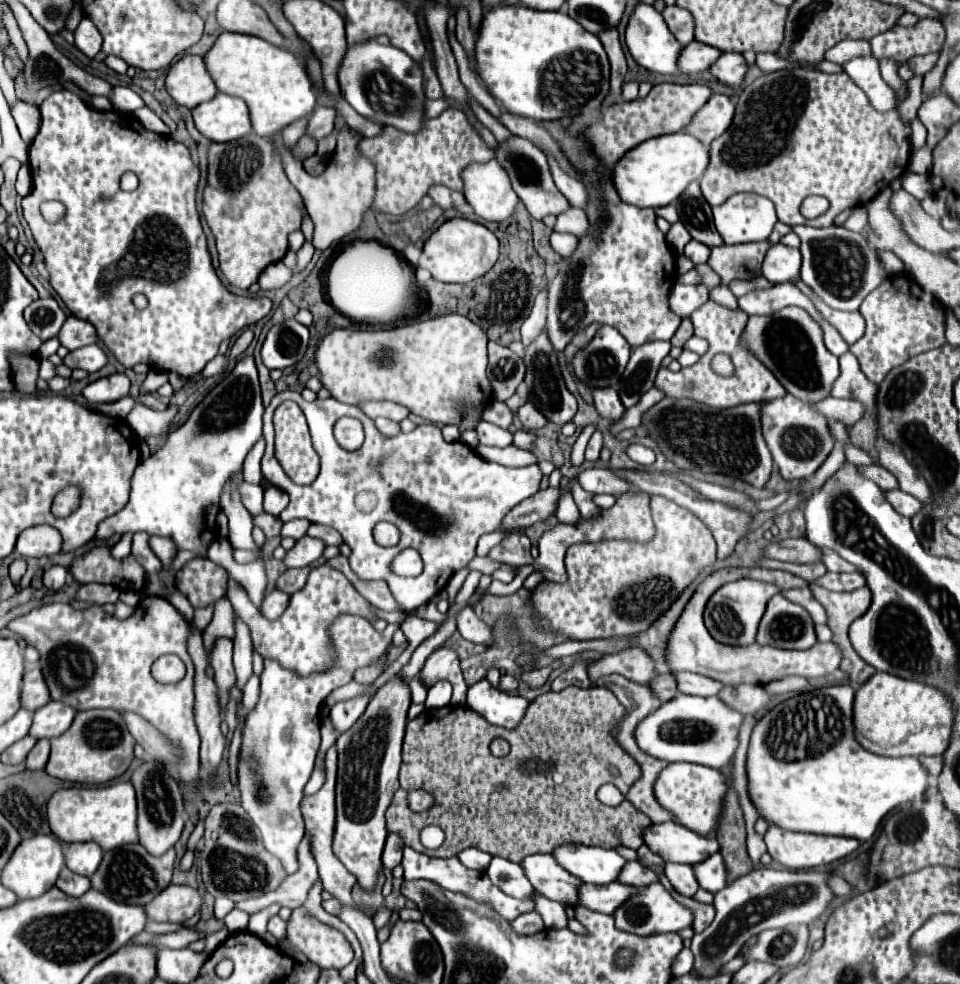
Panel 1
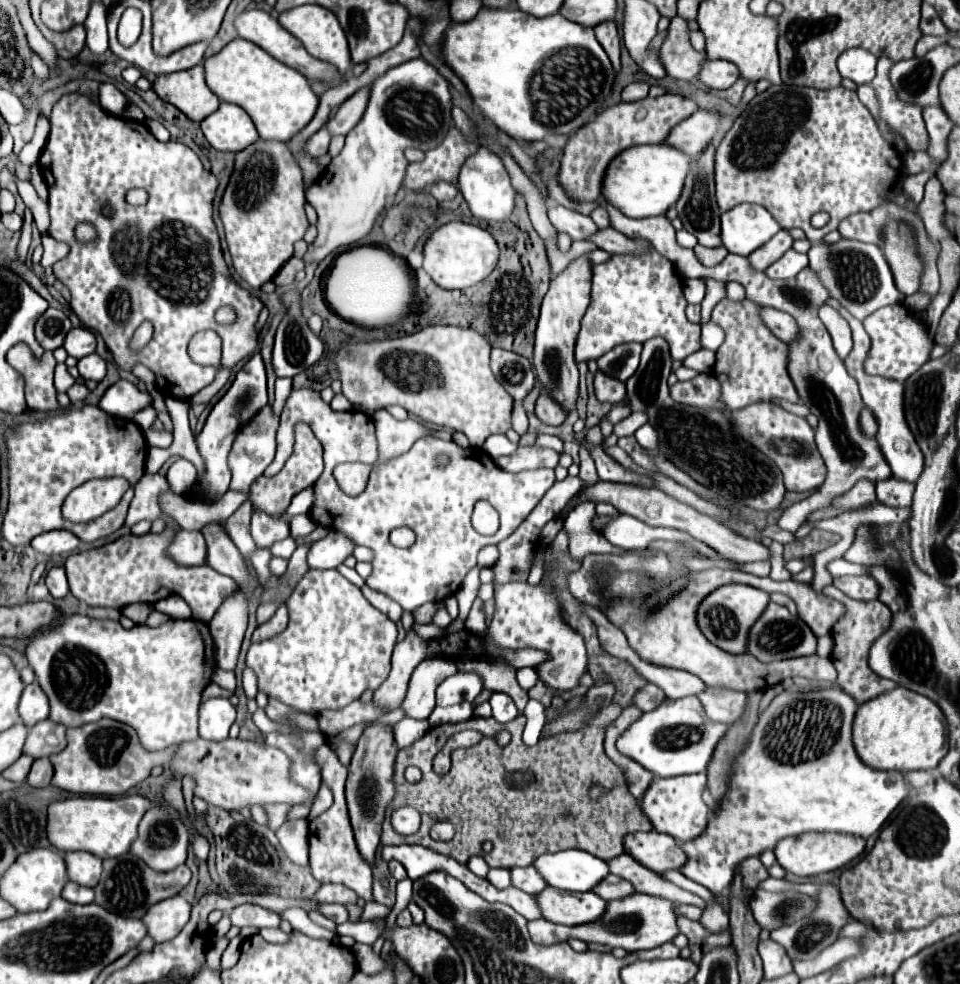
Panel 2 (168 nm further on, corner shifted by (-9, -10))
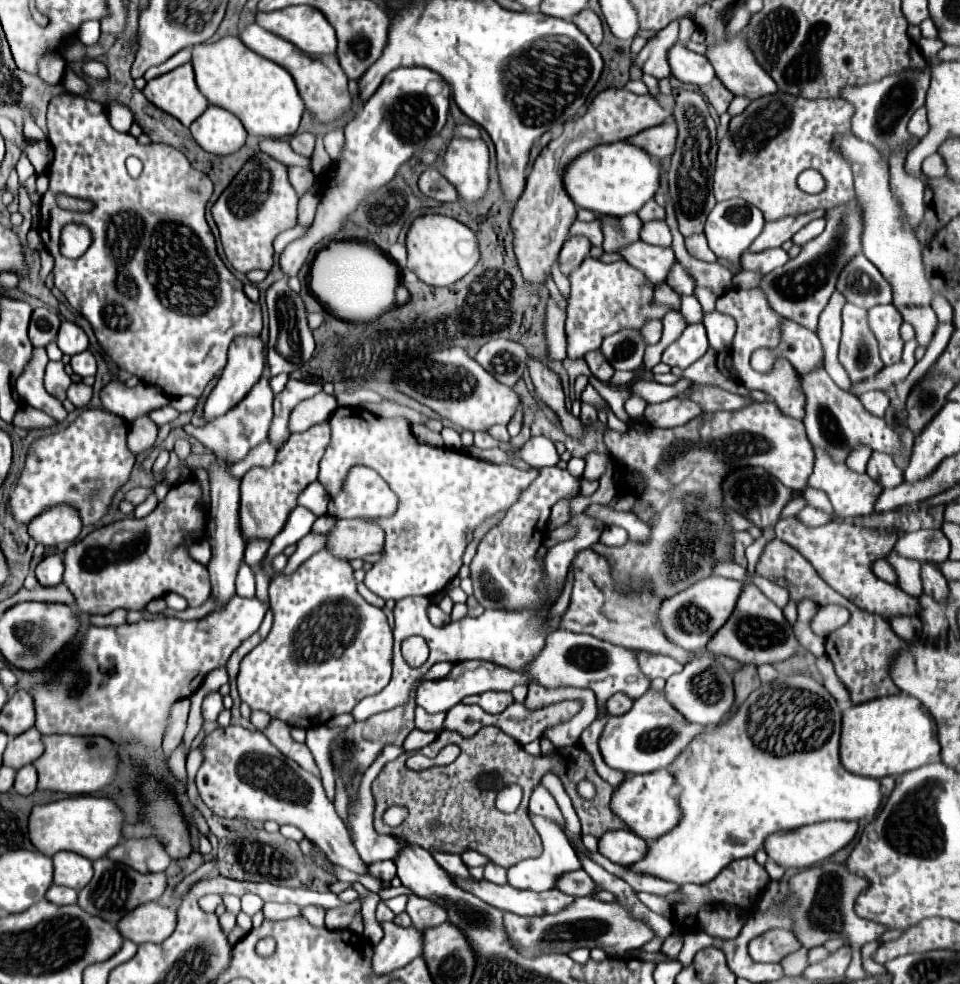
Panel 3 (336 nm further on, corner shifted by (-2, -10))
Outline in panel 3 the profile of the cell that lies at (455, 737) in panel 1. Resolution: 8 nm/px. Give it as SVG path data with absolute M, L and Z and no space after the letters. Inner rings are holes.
M486 726L472 738L462 738L458 732L440 732L438 738L424 746L420 754L434 758L446 744L458 744L462 754L454 760L454 764L448 766L432 766L422 772L414 772L406 768L406 752L402 752L396 760L388 762L376 780L372 782L372 794L376 800L376 812L374 812L374 828L380 834L388 834L394 838L404 838L408 842L414 842L430 852L450 852L450 854L462 854L466 850L478 850L484 856L490 858L490 862L510 868L526 858L538 858L542 854L542 840L534 832L534 826L528 818L528 798L534 788L534 784L540 782L540 778L546 774L546 770L556 772L562 778L562 784L572 798L574 810L582 822L582 834L592 834L600 838L608 830L620 830L624 828L624 822L612 814L610 810L610 796L614 788L606 784L604 780L590 780L596 788L596 796L592 800L586 800L578 794L576 786L582 778L598 778L590 756L580 748L568 748L568 756L562 758L562 750L554 756L530 756L524 752L520 744L514 744L514 740L504 734L496 726ZM508 784L520 784L524 790L524 798L514 814L504 814L494 806L496 792ZM402 804L408 810L406 820L392 828L384 824L382 816L390 806Z

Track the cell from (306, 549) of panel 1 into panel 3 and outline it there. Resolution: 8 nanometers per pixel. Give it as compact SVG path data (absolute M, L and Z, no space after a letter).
M338 520L336 528L328 534L328 548L342 558L364 558L384 548L384 530L376 520Z

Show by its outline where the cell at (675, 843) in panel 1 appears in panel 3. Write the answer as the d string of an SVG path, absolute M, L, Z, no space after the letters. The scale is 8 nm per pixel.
M627 829L608 831L598 840L598 852L620 866L630 866L646 856L646 840Z

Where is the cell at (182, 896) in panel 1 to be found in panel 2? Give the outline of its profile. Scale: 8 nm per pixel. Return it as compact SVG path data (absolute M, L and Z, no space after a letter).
M173 896L149 908L149 912L143 916L143 922L155 942L165 942L183 930L183 926L189 922L189 914L191 904L183 896Z

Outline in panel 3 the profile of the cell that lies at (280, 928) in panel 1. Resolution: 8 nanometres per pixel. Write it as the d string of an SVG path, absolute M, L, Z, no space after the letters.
M244 894L242 896L242 912L246 912L248 916L254 916L256 912L262 910L262 898L256 894Z

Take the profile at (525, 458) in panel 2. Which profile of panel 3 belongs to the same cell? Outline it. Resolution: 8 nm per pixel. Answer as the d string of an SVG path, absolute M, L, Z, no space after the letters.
M532 436L518 452L510 454L512 458L522 458L534 468L544 468L544 466L556 466L560 462L560 456L552 444L552 440L544 436Z

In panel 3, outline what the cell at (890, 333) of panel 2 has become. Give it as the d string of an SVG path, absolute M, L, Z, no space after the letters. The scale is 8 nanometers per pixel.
M892 304L874 306L868 310L868 322L880 344L882 362L886 366L898 362L902 356L902 346L904 346L900 338L900 324L902 324L900 312Z

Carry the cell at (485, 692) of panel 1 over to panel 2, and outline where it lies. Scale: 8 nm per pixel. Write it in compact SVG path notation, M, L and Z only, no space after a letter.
M493 692L491 698L489 698L489 704L491 704L491 710L493 710L491 716L499 724L507 724L507 722L511 722L511 720L515 720L519 716L519 710L517 710L515 702L503 692Z

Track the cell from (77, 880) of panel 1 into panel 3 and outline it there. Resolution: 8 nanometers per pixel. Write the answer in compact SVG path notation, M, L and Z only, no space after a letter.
M50 886L48 892L46 892L46 900L52 902L52 904L58 904L58 906L64 906L64 904L76 904L78 900L78 894L72 890L72 888L66 888L66 886Z

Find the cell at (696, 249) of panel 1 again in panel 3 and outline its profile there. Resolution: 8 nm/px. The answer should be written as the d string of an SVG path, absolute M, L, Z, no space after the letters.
M694 234L694 236L688 236L686 238L686 250L690 252L690 256L698 258L698 260L704 260L704 262L716 262L718 258L714 256L714 252L708 248L706 244L706 238L702 234Z

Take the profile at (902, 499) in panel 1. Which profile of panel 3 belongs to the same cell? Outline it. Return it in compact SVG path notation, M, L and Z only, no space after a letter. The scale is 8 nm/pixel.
M872 452L866 472L870 478L878 480L884 488L894 488L904 482L904 472L894 464L894 460L888 454L882 452Z

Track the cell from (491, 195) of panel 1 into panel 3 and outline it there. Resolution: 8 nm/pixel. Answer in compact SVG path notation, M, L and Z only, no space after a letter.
M452 138L444 162L444 176L458 188L462 200L476 202L486 196L490 156L482 138Z

